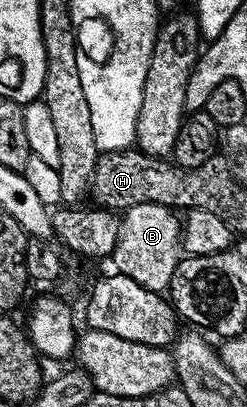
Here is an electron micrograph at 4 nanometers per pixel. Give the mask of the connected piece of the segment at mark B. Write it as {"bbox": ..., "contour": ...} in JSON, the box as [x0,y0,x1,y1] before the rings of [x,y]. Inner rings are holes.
{"bbox":[110,202,182,292],"contour":[[[149,202],[134,205],[125,211],[120,220],[119,240],[110,257],[110,262],[116,265],[113,267],[146,289],[157,292],[167,291],[170,280],[174,276],[174,268],[182,257],[182,224],[179,215],[175,214],[177,213],[169,207]]]}

